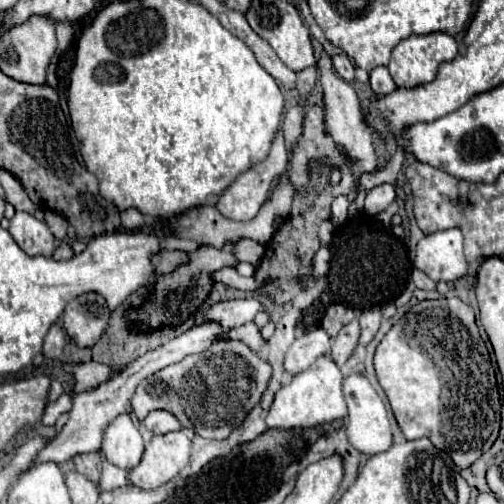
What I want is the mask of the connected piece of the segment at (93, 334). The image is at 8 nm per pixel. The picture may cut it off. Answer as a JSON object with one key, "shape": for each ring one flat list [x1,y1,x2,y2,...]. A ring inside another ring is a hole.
{"shape":[[84,293,76,297,62,313,66,333,80,347,94,345,108,327,108,319,110,311,104,297,98,293]]}

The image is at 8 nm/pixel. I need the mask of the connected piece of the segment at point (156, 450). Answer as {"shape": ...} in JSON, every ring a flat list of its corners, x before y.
{"shape":[[182,431,154,435,146,445,138,467,130,471,130,481,142,489,158,489,174,479,190,459,190,439]]}

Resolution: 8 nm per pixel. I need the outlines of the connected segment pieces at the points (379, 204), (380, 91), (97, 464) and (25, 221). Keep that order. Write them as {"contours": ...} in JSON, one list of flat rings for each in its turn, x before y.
{"contours":[[[388,183,378,185,378,187,374,187,372,191,368,191,366,201,364,201,364,211,370,213,370,215,378,215,378,213,382,213,394,199,396,199,396,191,394,191,392,185,388,185]],[[374,67,370,71,370,87,372,87,372,91,378,97,382,97,382,95,392,93,396,89,396,83,392,81,392,77,390,77,390,73,388,73,386,67]],[[82,453,78,457,74,457,74,467,78,473,82,473,84,477,88,477,90,481,94,481,96,485,100,485,100,471,102,471,102,459,100,453]],[[16,211,16,215,10,219,10,235,28,255,52,257,56,249,56,239,46,223,24,211]]]}

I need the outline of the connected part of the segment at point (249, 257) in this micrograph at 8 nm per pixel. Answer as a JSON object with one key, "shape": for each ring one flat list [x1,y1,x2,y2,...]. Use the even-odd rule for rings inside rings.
{"shape":[[240,239,234,253,236,253,238,261,248,261,252,265,258,265,262,259,262,253,264,253,264,245,254,239]]}

